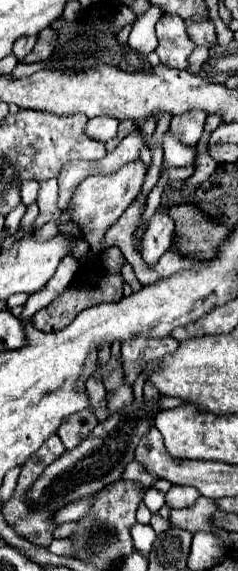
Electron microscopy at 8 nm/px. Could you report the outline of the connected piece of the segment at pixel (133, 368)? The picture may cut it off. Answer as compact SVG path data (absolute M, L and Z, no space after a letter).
M132 338L132 342L124 342L120 356L124 364L124 384L134 386L148 362L160 360L166 354L174 354L178 344L180 342L174 338Z

